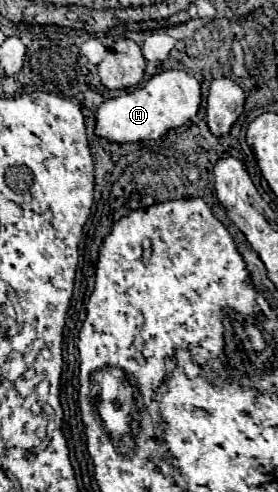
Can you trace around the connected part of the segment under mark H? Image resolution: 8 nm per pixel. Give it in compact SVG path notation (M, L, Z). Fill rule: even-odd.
M165 70L147 80L145 86L139 86L131 92L125 92L117 98L105 100L97 106L95 112L95 134L119 144L157 140L167 130L179 128L189 122L201 104L201 86L199 82L183 70Z

